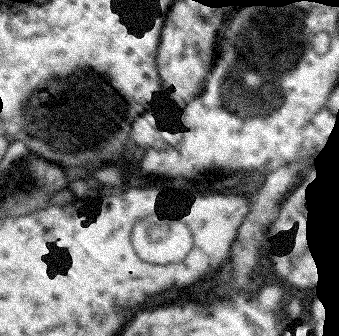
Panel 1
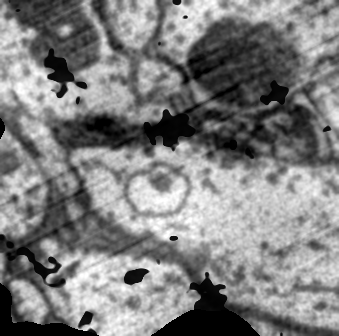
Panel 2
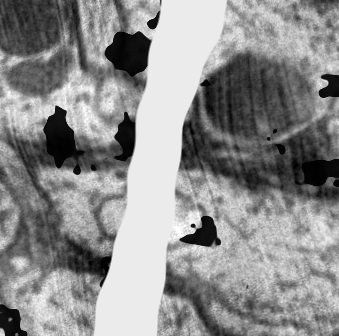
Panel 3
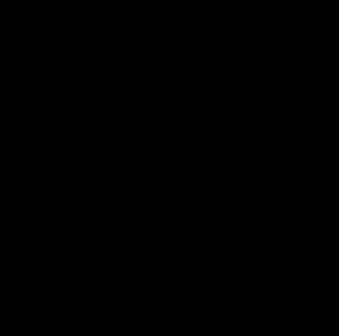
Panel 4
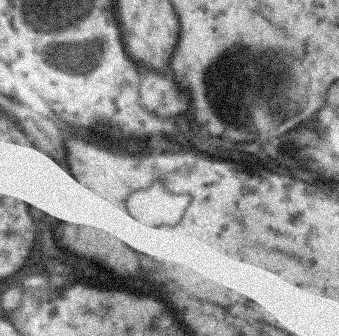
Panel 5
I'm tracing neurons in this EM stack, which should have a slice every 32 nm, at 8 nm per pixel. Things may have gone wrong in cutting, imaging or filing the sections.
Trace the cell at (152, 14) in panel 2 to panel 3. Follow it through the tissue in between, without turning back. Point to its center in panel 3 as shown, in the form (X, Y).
(101, 31)

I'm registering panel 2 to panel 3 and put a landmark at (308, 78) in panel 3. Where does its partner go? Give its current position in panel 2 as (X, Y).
(293, 43)

